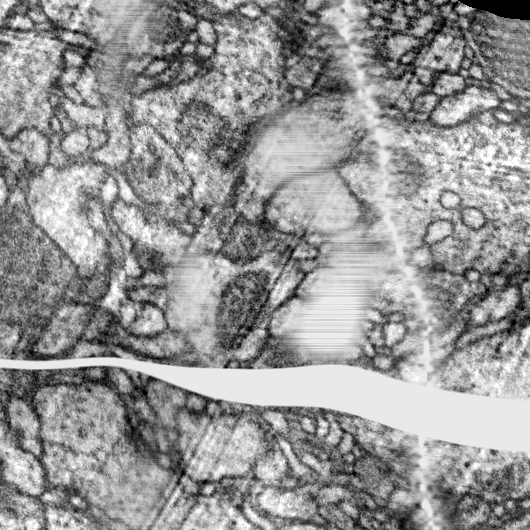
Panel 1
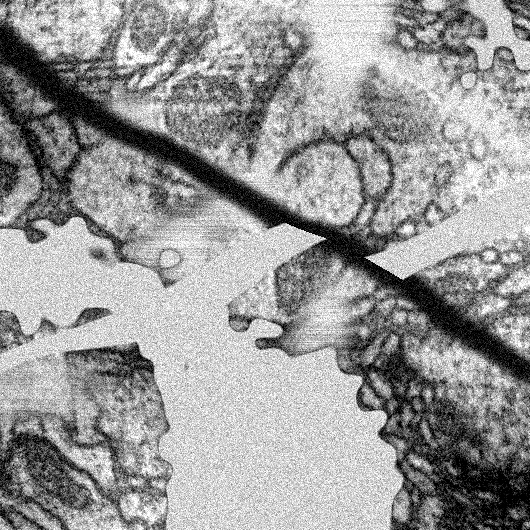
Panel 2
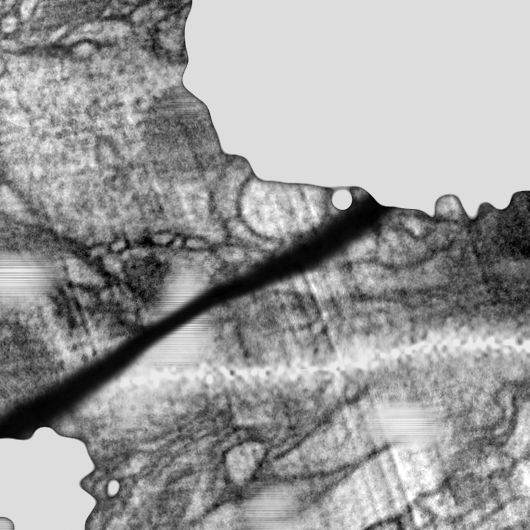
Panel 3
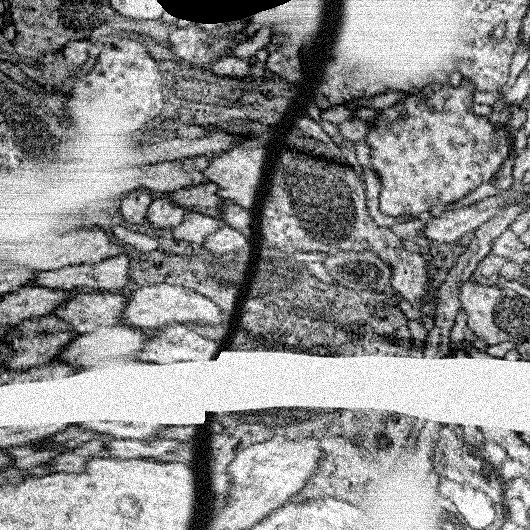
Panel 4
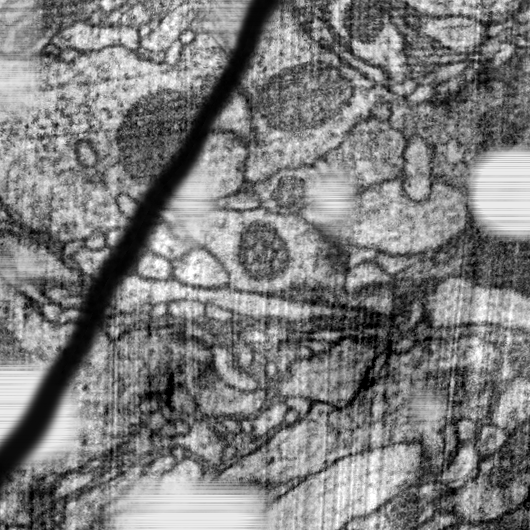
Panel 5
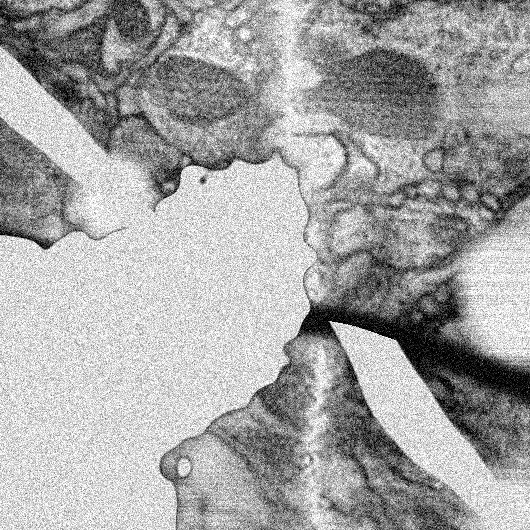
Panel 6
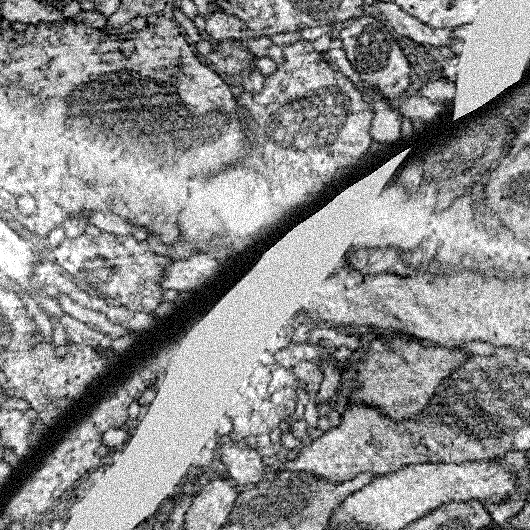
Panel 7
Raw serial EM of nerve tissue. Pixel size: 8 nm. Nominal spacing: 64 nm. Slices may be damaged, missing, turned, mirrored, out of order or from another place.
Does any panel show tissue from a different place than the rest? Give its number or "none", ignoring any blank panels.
4

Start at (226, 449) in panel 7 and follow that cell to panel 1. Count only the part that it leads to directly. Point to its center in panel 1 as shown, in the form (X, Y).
(330, 495)

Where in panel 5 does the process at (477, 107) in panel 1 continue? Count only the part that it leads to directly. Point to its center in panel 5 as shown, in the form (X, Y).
(84, 37)

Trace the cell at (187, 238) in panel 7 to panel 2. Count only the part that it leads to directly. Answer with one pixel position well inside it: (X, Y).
(376, 174)

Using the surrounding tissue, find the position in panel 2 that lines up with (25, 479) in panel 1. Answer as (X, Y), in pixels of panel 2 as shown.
(91, 466)

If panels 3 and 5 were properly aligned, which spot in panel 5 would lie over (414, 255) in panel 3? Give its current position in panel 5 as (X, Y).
(386, 291)

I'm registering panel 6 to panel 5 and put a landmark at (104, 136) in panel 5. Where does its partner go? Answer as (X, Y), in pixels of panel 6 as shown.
(446, 90)

